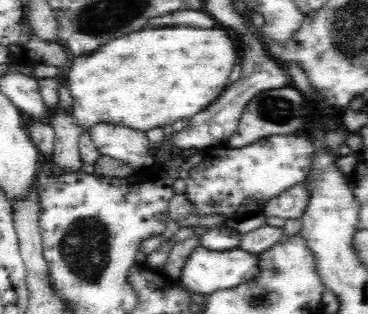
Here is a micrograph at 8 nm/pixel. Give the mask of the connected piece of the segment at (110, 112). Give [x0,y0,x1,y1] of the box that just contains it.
[45,26,239,173]

